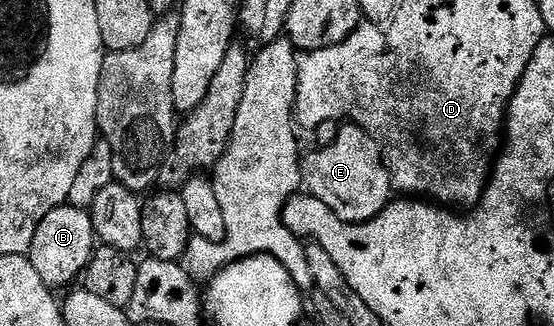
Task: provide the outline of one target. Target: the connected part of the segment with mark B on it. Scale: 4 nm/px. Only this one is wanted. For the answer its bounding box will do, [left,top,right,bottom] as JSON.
[28,205,95,289]

